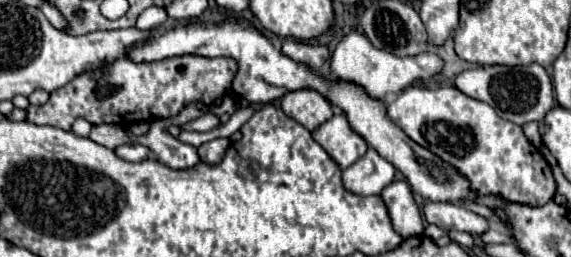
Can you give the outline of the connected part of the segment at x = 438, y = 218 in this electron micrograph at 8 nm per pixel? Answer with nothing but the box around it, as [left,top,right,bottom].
[424,202,488,236]

